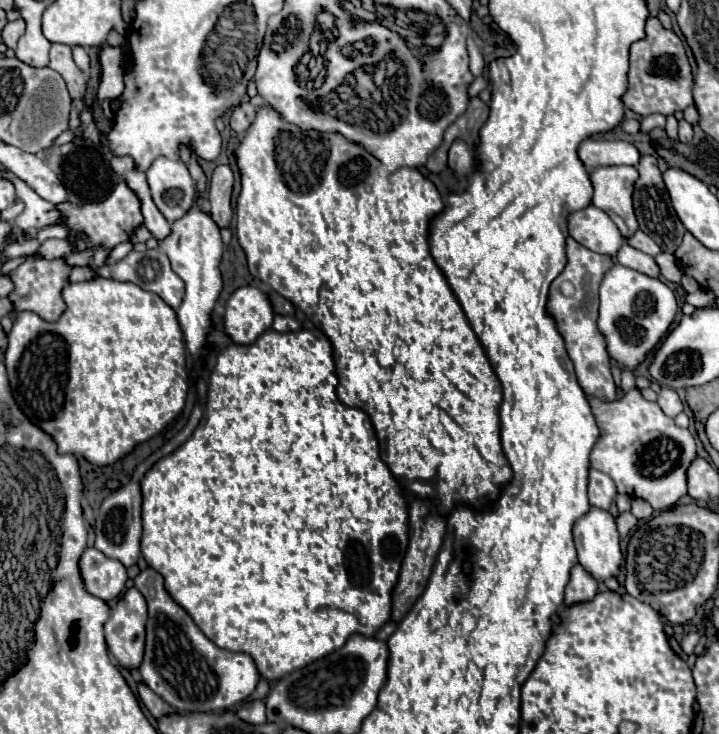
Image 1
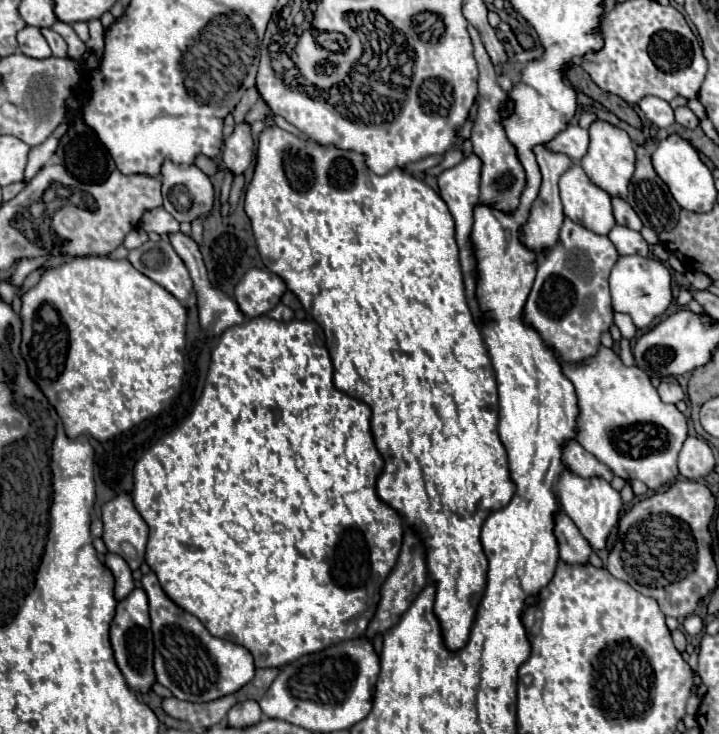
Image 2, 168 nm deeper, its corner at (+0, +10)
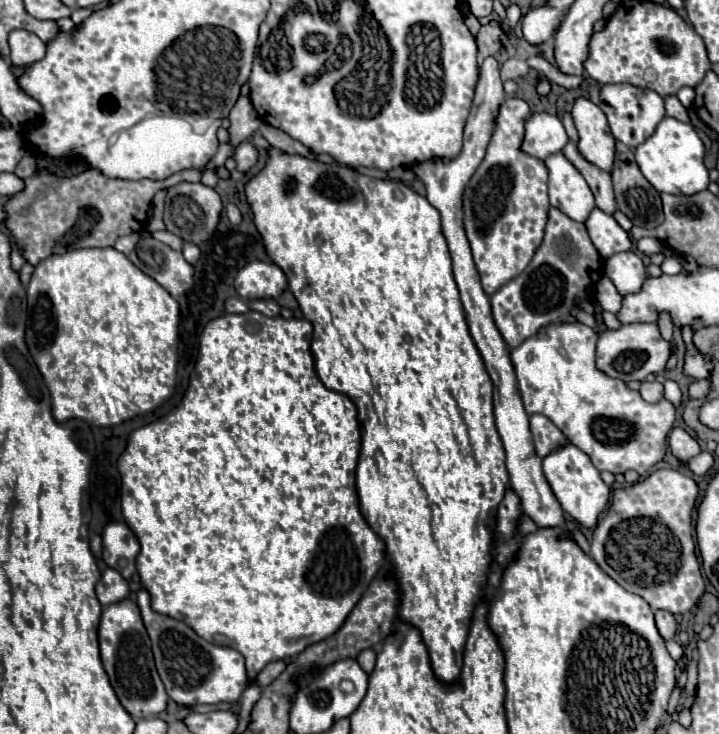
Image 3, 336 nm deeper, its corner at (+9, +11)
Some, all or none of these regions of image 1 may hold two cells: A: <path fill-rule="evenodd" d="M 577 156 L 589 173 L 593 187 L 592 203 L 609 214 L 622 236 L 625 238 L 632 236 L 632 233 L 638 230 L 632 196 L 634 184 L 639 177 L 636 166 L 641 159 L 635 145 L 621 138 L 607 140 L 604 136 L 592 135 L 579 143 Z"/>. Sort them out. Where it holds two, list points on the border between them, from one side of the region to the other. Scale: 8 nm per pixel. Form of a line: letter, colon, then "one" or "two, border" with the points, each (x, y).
A: two, border (635, 166), (629, 164), (598, 165), (588, 171)

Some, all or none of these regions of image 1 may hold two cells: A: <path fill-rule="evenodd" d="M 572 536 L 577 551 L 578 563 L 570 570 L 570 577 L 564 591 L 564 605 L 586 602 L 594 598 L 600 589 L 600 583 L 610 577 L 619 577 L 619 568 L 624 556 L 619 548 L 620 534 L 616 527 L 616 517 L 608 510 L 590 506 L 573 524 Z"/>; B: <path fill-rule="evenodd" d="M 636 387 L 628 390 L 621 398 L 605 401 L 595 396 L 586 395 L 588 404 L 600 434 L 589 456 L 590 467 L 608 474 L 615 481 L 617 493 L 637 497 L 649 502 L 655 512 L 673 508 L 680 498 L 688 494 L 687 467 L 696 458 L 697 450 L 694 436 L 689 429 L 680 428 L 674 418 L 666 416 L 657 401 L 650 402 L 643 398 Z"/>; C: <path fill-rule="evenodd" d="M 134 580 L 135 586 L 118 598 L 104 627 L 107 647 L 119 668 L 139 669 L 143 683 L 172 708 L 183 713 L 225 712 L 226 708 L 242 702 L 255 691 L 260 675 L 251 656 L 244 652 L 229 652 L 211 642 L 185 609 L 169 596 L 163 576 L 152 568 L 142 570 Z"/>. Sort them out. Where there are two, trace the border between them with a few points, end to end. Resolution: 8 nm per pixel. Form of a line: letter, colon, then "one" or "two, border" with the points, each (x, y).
A: two, border (578, 563), (589, 572), (600, 582)
B: one
C: two, border (134, 586), (144, 597), (147, 605), (144, 652), (138, 668)

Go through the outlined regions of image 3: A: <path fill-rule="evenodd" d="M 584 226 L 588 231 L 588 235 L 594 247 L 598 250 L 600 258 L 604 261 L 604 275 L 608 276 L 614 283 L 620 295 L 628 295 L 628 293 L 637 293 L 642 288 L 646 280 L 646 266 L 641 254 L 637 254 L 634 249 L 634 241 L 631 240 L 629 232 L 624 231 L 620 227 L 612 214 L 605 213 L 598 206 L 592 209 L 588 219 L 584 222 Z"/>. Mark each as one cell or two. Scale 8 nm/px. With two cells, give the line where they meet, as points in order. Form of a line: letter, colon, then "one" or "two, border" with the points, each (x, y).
A: two, border (633, 249), (616, 252), (604, 261)

